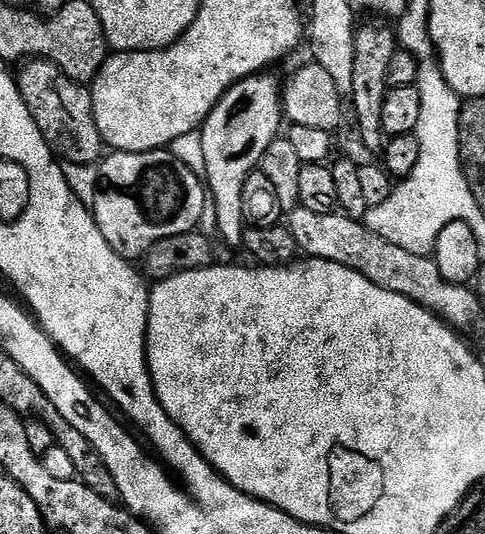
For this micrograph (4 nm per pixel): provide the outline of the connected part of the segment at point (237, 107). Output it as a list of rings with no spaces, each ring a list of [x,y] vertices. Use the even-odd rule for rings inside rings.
[[[260,72],[252,74],[251,77],[238,82],[233,88],[229,88],[199,130],[202,151],[205,156],[205,185],[209,191],[209,201],[216,206],[217,210],[217,228],[219,230],[217,234],[231,246],[239,248],[243,245],[245,223],[241,212],[241,192],[245,189],[245,180],[249,180],[249,176],[262,163],[269,144],[273,144],[273,140],[280,137],[284,126],[281,82],[278,82],[271,72]]]

